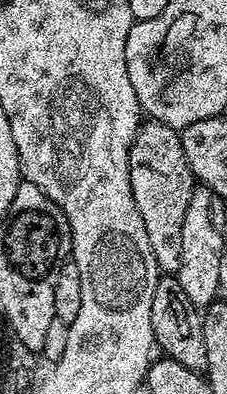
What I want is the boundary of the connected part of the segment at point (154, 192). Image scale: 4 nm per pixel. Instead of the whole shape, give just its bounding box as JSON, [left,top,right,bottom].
[130,121,194,275]

